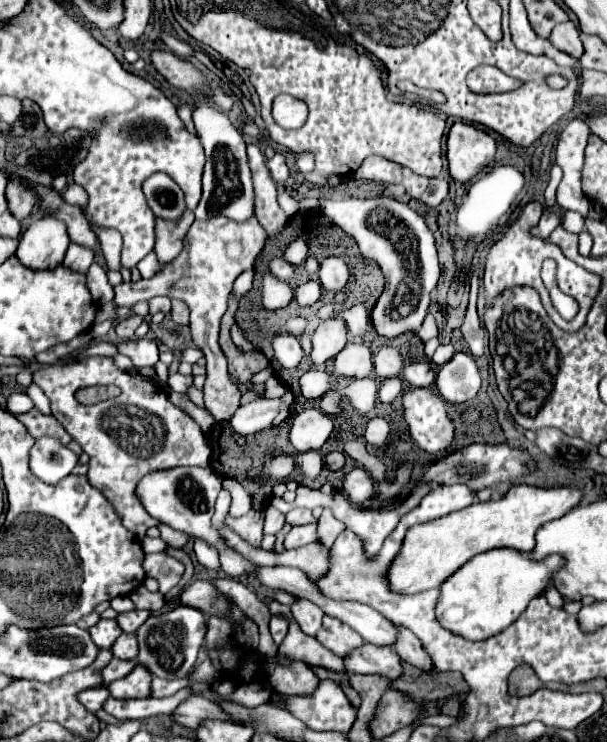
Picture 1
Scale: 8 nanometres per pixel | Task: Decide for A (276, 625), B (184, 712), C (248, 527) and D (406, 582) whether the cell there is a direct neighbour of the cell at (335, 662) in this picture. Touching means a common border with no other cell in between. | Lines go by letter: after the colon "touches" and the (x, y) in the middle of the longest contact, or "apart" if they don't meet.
A: touches (287, 627)
B: apart
C: apart
D: apart

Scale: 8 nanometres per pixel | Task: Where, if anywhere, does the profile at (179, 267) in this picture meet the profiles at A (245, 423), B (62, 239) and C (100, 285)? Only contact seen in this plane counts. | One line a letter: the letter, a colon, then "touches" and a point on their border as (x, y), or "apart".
A: touches (233, 413)
B: apart
C: touches (114, 293)

